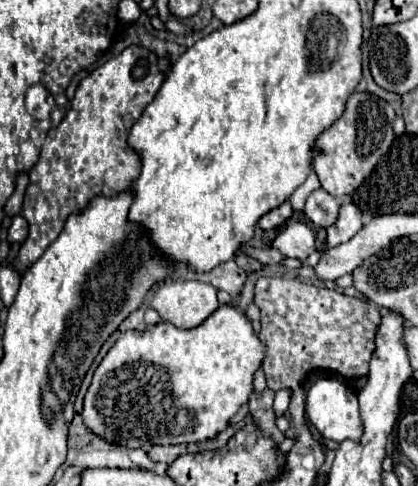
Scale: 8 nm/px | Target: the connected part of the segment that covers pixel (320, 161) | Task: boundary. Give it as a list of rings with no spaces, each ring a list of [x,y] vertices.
[[[353,92],[347,100],[343,116],[329,130],[325,130],[315,144],[321,156],[313,160],[313,170],[317,172],[323,190],[327,190],[331,196],[353,194],[371,174],[379,158],[391,148],[395,140],[393,120],[395,110],[387,100],[369,92]]]

